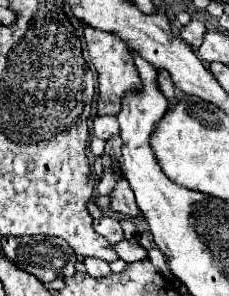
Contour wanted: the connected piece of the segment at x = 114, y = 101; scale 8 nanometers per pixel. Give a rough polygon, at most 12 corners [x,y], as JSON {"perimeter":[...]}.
{"perimeter":[[85,24],[99,76],[97,114],[117,114],[141,86],[129,48]]}

